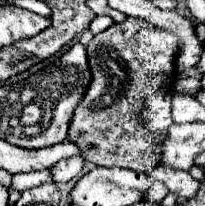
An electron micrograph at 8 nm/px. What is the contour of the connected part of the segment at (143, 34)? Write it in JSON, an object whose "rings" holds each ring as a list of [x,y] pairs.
{"rings":[[[131,17],[99,35],[99,43],[91,41],[87,45],[93,81],[85,93],[85,101],[81,101],[73,115],[73,129],[69,131],[69,139],[85,149],[87,161],[101,167],[125,167],[151,175],[161,161],[161,141],[165,133],[149,133],[141,125],[141,113],[145,101],[157,93],[165,81],[175,79],[173,57],[177,49],[177,39],[171,33],[157,29],[147,19]]]}

